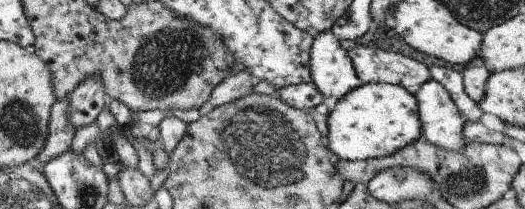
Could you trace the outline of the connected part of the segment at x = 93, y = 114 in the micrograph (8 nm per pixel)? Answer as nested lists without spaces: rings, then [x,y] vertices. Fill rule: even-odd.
[[[98,75],[84,79],[67,97],[70,103],[70,125],[76,129],[94,122],[100,112],[108,105],[109,95]]]

